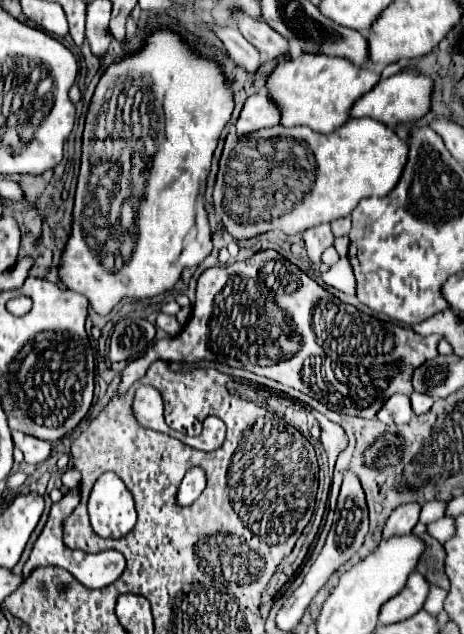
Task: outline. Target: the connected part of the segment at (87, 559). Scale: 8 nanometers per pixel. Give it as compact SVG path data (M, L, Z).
M70 490L70 492L64 494L64 498L60 502L52 504L48 522L46 522L42 534L38 536L28 562L24 564L24 576L30 576L30 572L34 568L40 568L40 566L60 566L60 568L68 570L86 588L104 588L104 586L112 584L116 578L120 578L120 574L124 572L124 556L118 550L104 550L104 552L98 552L98 554L88 554L84 550L72 550L72 548L68 548L64 544L64 540L62 540L62 524L74 512L78 502L80 502L80 492Z

